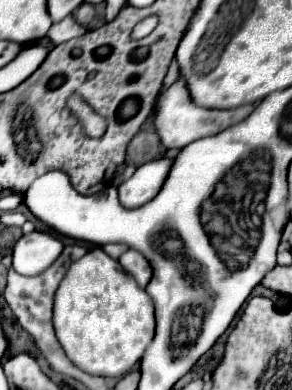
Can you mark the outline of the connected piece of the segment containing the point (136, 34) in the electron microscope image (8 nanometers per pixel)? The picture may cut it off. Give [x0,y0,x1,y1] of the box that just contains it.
[131,16,158,40]

